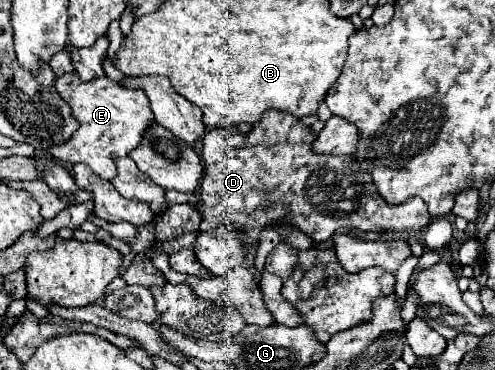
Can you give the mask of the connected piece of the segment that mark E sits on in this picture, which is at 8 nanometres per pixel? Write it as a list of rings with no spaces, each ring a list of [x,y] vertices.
[[[61,75],[55,81],[55,89],[71,105],[73,117],[81,123],[81,127],[65,145],[53,147],[51,155],[73,165],[83,163],[107,181],[115,179],[115,157],[125,157],[131,149],[139,147],[139,139],[143,139],[143,133],[155,123],[147,95],[141,89],[135,91],[115,85],[109,77],[81,81],[75,75]]]

